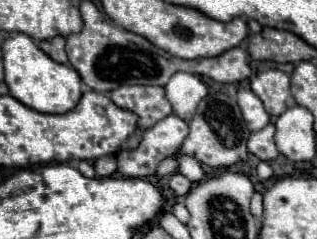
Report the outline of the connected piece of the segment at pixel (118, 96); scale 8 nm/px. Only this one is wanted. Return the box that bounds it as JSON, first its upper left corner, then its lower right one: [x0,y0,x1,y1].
[111,85,173,147]

